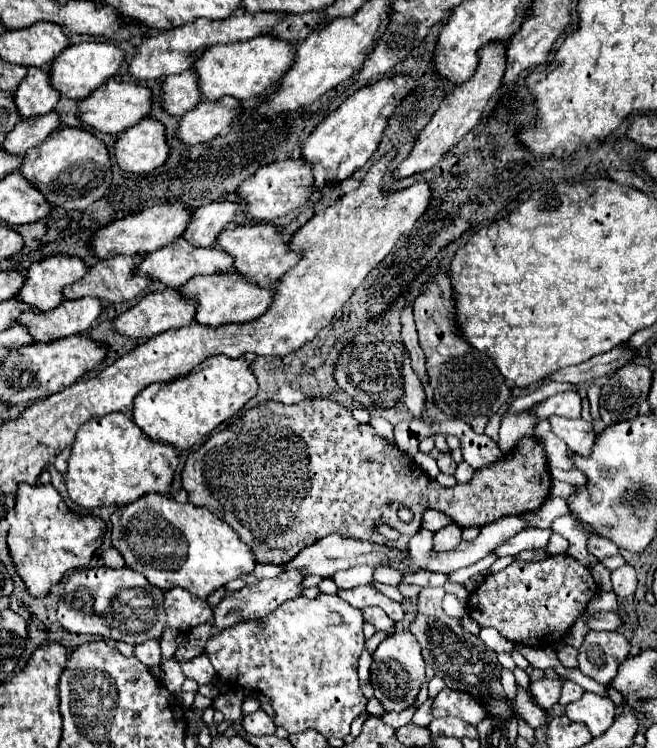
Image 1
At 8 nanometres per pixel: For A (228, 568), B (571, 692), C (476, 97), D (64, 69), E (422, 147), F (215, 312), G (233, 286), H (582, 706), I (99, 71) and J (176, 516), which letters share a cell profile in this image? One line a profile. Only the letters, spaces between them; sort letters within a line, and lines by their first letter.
A J
B
C E
D I
F G
H

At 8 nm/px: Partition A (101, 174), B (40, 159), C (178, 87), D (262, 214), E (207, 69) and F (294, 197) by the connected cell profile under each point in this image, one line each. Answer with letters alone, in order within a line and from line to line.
A B
C
D F
E

